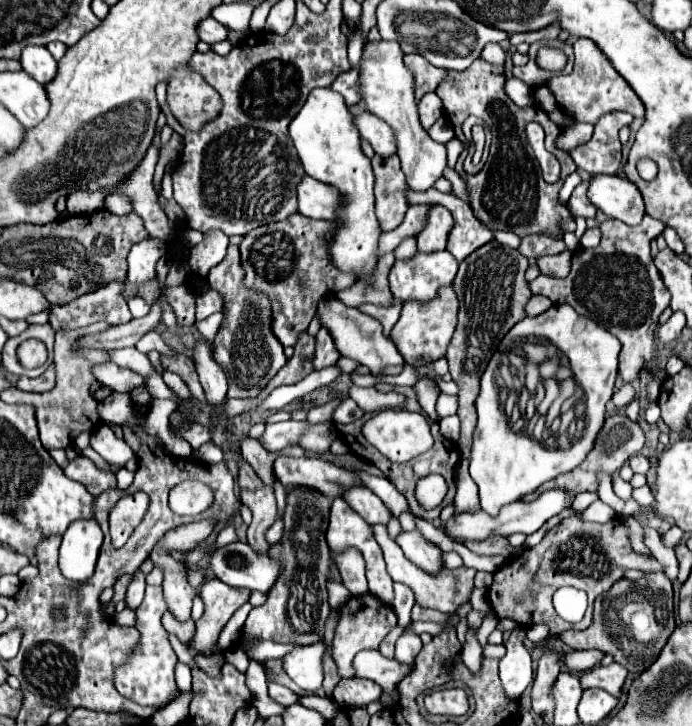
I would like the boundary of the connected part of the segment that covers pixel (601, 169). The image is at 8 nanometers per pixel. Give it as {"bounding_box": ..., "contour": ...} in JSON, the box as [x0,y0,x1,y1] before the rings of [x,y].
{"bounding_box":[570,112,632,174],"contour":[[[628,112],[604,114],[596,122],[590,142],[570,152],[576,166],[590,174],[616,174],[622,168],[622,146],[618,140],[618,130],[630,122],[632,114]]]}

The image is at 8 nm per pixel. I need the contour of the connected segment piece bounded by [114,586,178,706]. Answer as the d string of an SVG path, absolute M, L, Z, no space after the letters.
M146 586L144 602L136 608L136 616L138 616L136 628L142 634L140 646L132 652L130 660L116 670L116 678L114 678L116 690L124 698L128 698L140 706L166 704L168 700L178 696L178 686L174 682L174 666L176 666L178 658L166 638L168 632L162 628L162 622L160 622L160 618L166 610L168 610L168 606L166 606L166 600L162 594L162 586Z

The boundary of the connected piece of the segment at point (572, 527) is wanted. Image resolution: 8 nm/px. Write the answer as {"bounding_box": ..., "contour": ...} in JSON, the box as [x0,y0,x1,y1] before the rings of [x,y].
{"bounding_box":[488,516,664,634],"contour":[[[570,516],[566,524],[550,528],[538,546],[524,550],[520,556],[512,558],[504,568],[494,572],[494,582],[488,590],[488,600],[498,618],[512,618],[520,626],[546,624],[550,634],[560,634],[568,628],[582,630],[590,626],[592,612],[586,612],[582,622],[578,624],[566,624],[558,618],[556,610],[552,608],[552,594],[560,586],[574,586],[588,594],[588,606],[592,606],[594,598],[606,592],[614,582],[618,582],[628,568],[640,568],[646,572],[664,570],[662,564],[652,556],[636,554],[634,550],[630,554],[628,526],[620,518],[612,518],[606,524],[596,524],[584,522],[578,516]]]}

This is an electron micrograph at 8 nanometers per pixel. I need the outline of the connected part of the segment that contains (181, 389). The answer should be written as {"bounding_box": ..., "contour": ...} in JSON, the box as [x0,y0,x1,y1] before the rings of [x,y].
{"bounding_box":[162,370,190,396],"contour":[[[164,370],[164,372],[162,372],[162,378],[164,378],[164,382],[166,382],[174,392],[178,392],[180,396],[190,396],[188,386],[184,386],[184,382],[180,380],[180,376],[178,376],[178,374]]]}

